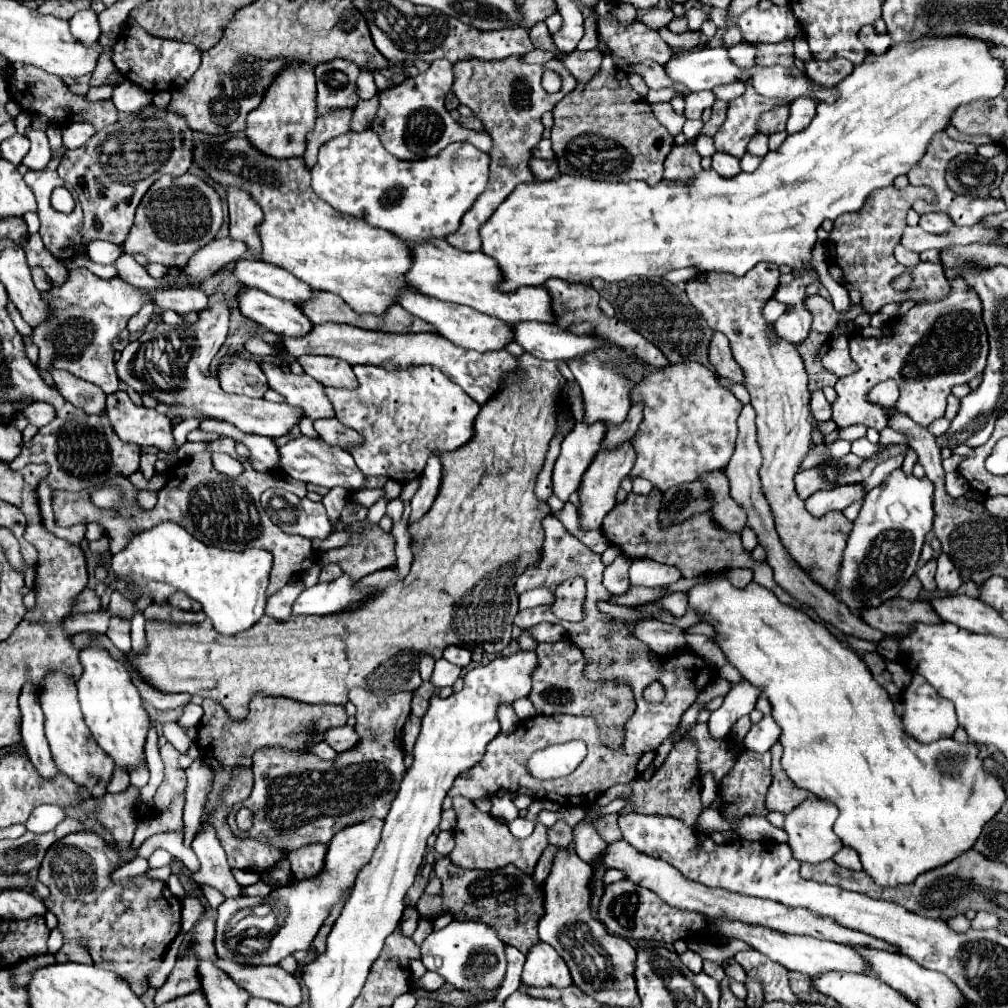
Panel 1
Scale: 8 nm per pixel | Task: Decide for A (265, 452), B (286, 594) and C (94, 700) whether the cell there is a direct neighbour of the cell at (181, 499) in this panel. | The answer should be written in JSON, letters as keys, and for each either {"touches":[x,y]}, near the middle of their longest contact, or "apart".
{"A":{"touches":[256,470]},"B":{"touches":[279,589]},"C":"apart"}

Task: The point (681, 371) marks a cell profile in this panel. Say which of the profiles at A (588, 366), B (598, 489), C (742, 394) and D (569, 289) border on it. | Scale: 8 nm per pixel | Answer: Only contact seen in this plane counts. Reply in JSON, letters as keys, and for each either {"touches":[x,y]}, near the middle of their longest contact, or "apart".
{"A":{"touches":[630,393]},"B":{"touches":[634,458]},"C":{"touches":[729,390]},"D":{"touches":[663,367]}}

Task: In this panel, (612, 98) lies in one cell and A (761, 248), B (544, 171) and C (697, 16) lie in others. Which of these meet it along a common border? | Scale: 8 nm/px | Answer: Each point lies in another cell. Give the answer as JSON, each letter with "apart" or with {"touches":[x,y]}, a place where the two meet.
{"A":{"touches":[611,179]},"B":{"touches":[557,164]},"C":"apart"}

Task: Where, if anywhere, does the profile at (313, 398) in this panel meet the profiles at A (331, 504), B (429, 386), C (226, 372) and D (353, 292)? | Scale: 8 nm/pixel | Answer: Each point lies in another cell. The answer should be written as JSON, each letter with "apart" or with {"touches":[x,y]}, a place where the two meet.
{"A":"apart","B":{"touches":[330,401]},"C":{"touches":[264,374]},"D":"apart"}

